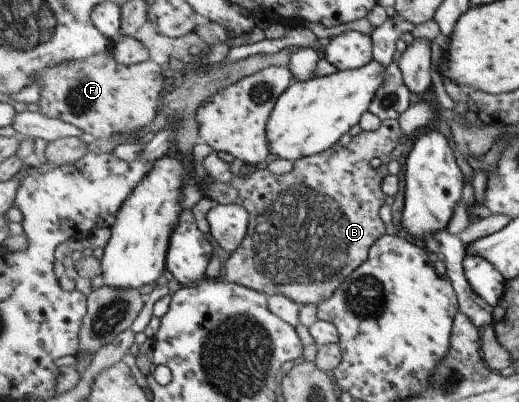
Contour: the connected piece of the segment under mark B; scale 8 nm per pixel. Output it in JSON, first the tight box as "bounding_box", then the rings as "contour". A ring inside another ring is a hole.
{"bounding_box":[205,120,404,306],"contour":[[[384,120],[380,129],[373,132],[362,131],[357,136],[352,137],[352,140],[347,146],[340,144],[333,145],[325,152],[319,153],[316,156],[305,156],[302,159],[294,162],[294,169],[288,174],[272,174],[264,167],[256,168],[254,171],[245,175],[240,173],[237,177],[228,183],[214,183],[210,186],[210,191],[206,191],[205,195],[210,195],[214,201],[223,201],[224,203],[238,203],[244,206],[248,213],[250,213],[249,232],[242,245],[227,259],[225,263],[225,276],[229,282],[234,282],[255,290],[260,293],[265,293],[268,296],[275,296],[278,294],[285,295],[301,305],[312,304],[318,306],[323,301],[329,300],[334,292],[344,283],[347,277],[356,272],[362,264],[369,259],[370,248],[377,243],[378,239],[386,235],[386,223],[380,217],[380,209],[386,203],[386,194],[383,190],[383,181],[389,174],[388,164],[391,161],[390,152],[396,149],[400,137],[404,134],[399,120]],[[374,157],[382,160],[380,167],[374,169],[372,167],[372,159]]]}

